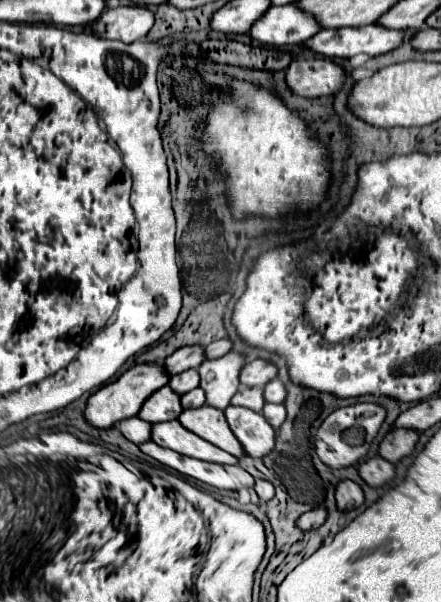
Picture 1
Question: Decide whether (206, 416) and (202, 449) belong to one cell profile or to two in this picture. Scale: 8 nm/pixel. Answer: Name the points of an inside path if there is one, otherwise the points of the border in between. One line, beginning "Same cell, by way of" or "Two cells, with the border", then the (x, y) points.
Two cells, with the border (178, 419), (188, 430), (195, 432), (201, 439), (209, 440), (218, 448), (223, 448), (228, 454), (232, 454), (232, 456), (239, 459)

